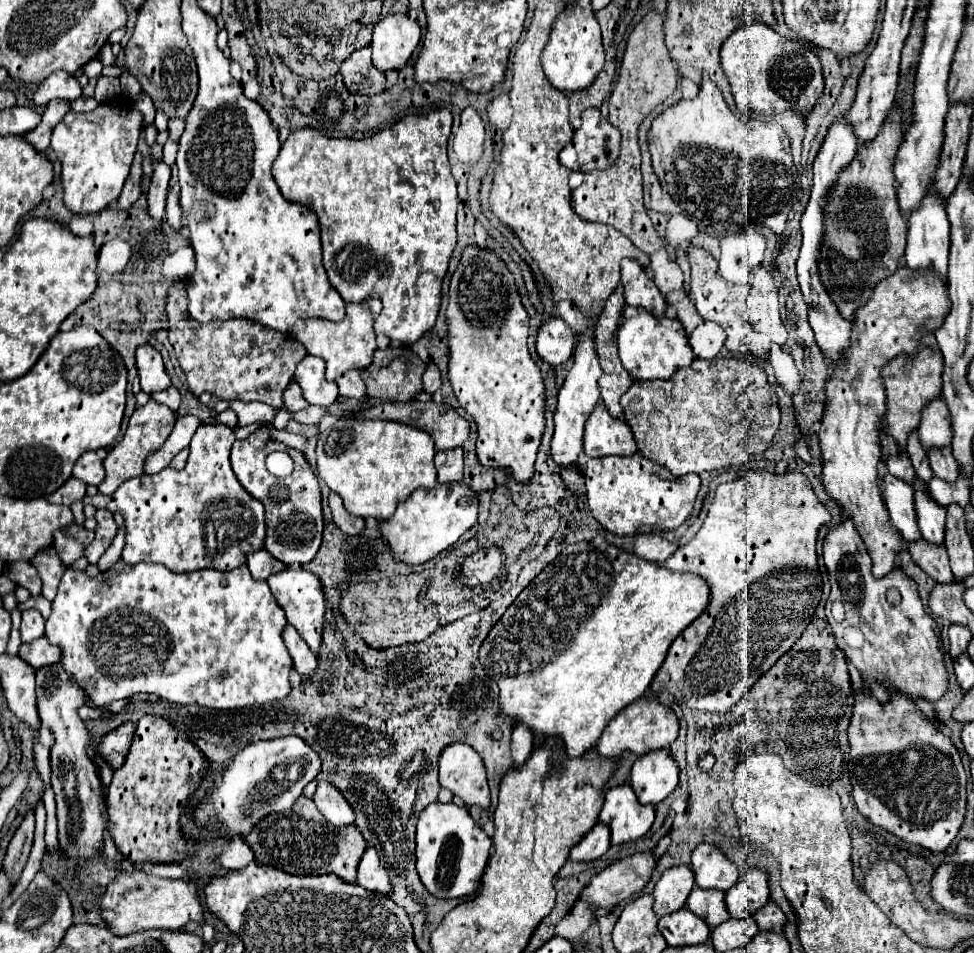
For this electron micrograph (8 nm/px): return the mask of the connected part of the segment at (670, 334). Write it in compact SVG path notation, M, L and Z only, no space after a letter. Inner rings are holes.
M637 309L637 315L631 319L625 319L619 327L617 335L619 343L619 357L623 367L629 371L633 379L639 381L651 381L651 379L671 379L673 373L681 367L691 365L695 359L687 337L685 329L677 319L667 319L667 317L653 317L645 309Z

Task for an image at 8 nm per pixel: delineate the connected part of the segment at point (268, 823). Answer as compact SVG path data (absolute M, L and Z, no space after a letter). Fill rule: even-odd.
M299 797L293 809L267 815L255 825L245 841L253 849L255 861L261 865L275 865L293 875L335 873L347 883L355 883L357 865L367 847L361 831L355 825L333 827L325 821L325 817L321 817L315 803L307 797Z

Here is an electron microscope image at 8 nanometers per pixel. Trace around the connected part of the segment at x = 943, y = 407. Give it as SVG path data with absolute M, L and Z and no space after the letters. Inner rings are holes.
M935 399L925 405L921 423L917 427L917 435L925 449L951 445L951 439L953 439L951 417L949 417L947 403L943 399Z

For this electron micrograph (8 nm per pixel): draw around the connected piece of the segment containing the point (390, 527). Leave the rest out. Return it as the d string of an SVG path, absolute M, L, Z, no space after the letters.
M453 483L453 485L441 485L431 491L415 489L407 501L397 505L395 513L389 519L379 521L379 535L381 541L387 547L391 547L395 561L405 565L421 565L439 555L441 551L445 551L447 547L451 547L471 525L475 525L475 521L477 521L477 495L465 483Z

